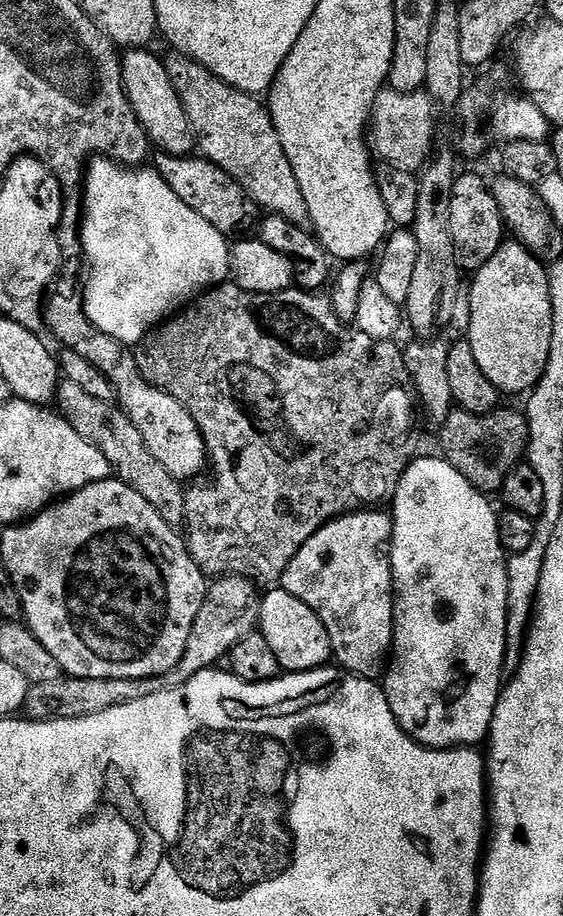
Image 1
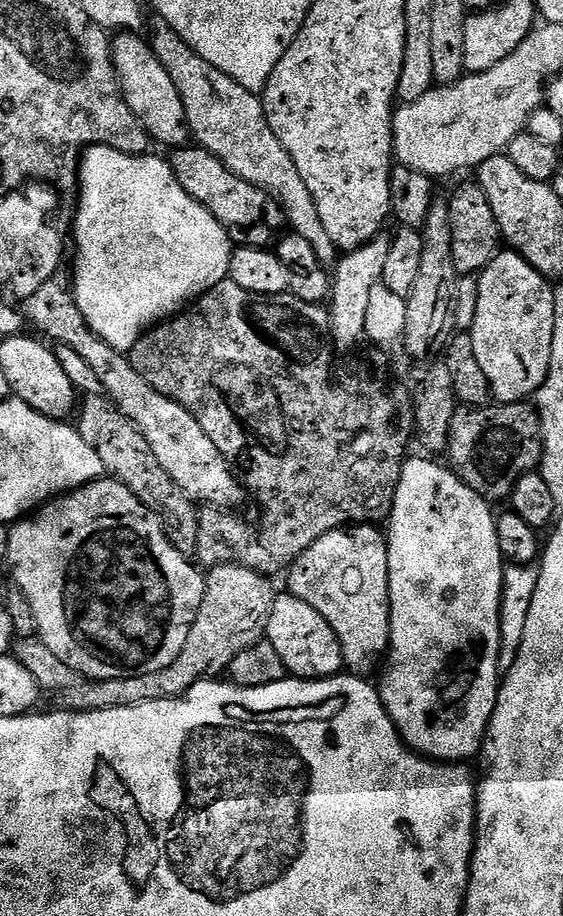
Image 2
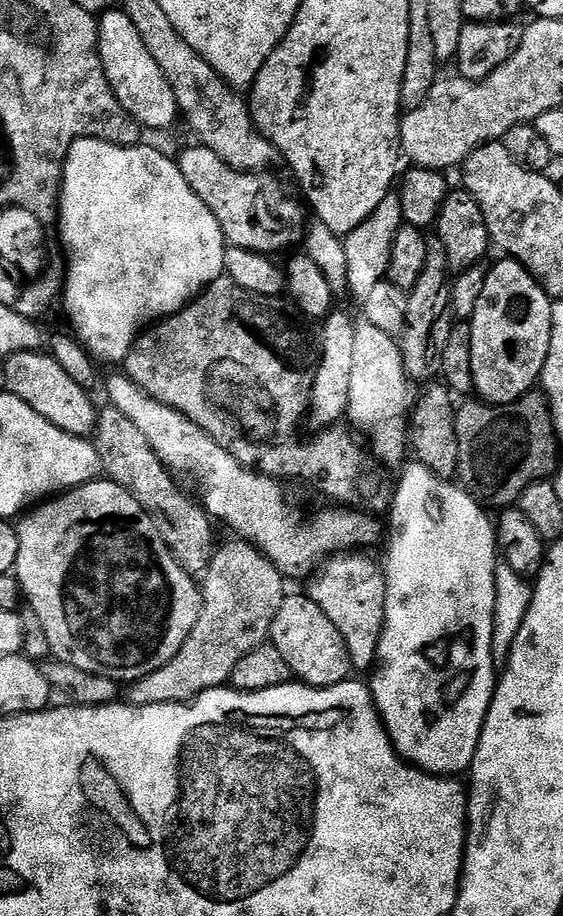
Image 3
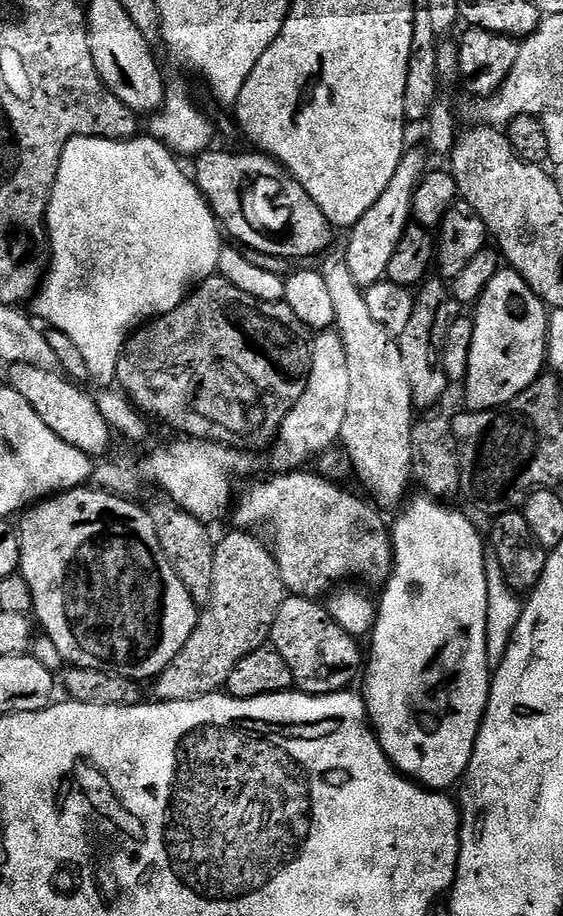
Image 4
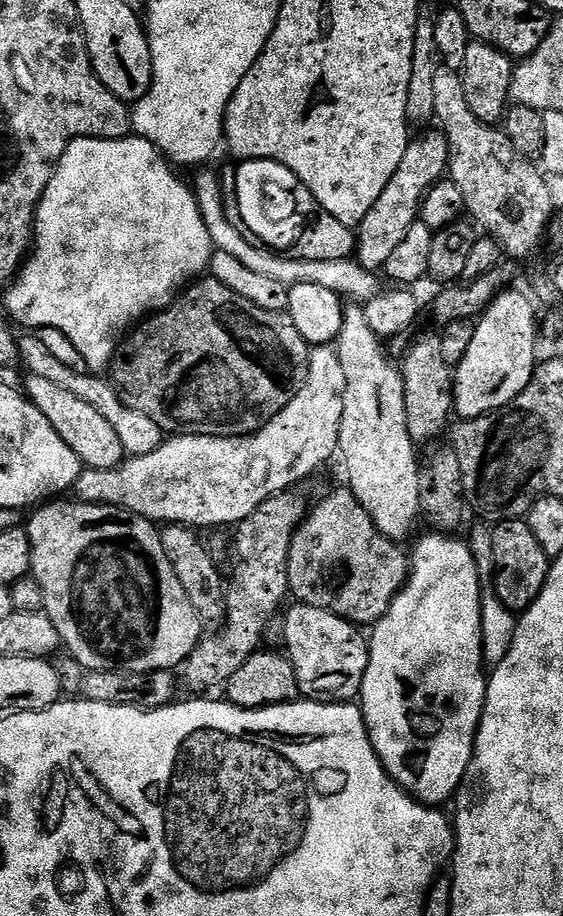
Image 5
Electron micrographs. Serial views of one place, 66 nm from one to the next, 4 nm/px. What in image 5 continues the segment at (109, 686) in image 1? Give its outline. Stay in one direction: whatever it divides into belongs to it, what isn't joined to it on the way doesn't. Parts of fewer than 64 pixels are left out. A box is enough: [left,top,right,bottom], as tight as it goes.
[178,490,310,694]

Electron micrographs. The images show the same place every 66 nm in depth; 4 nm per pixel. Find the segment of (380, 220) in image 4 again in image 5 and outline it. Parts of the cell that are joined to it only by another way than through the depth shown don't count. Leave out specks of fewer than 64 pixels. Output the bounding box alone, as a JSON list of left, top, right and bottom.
[355,131,448,270]

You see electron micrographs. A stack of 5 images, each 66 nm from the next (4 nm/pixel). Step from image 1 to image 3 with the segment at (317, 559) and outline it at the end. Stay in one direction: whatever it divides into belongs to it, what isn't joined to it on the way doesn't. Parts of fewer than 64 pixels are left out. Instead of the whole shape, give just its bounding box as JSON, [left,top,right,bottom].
[306,554,386,669]

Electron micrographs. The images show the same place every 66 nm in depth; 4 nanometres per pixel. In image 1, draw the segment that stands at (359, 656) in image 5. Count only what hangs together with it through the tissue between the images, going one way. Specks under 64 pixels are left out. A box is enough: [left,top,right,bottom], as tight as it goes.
[258,586,333,673]

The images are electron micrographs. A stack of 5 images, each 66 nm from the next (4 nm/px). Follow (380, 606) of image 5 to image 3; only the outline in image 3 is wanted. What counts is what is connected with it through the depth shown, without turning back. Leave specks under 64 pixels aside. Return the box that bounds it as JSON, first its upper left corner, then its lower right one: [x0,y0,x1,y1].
[108,375,382,582]

